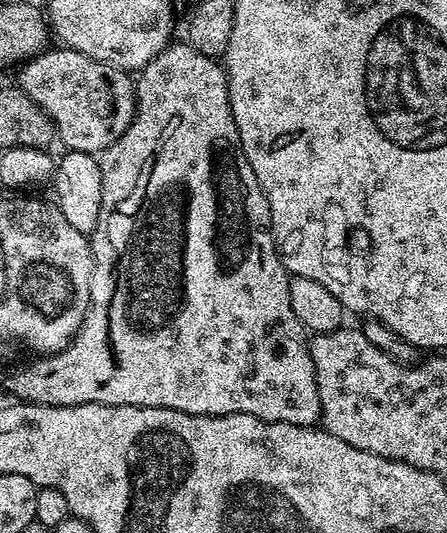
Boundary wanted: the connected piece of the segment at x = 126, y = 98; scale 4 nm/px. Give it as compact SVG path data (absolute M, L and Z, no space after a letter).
M55 48L44 49L19 66L18 88L46 111L56 128L59 144L64 144L65 150L99 155L121 137L134 119L136 91L133 78L125 70L90 59L73 49Z

